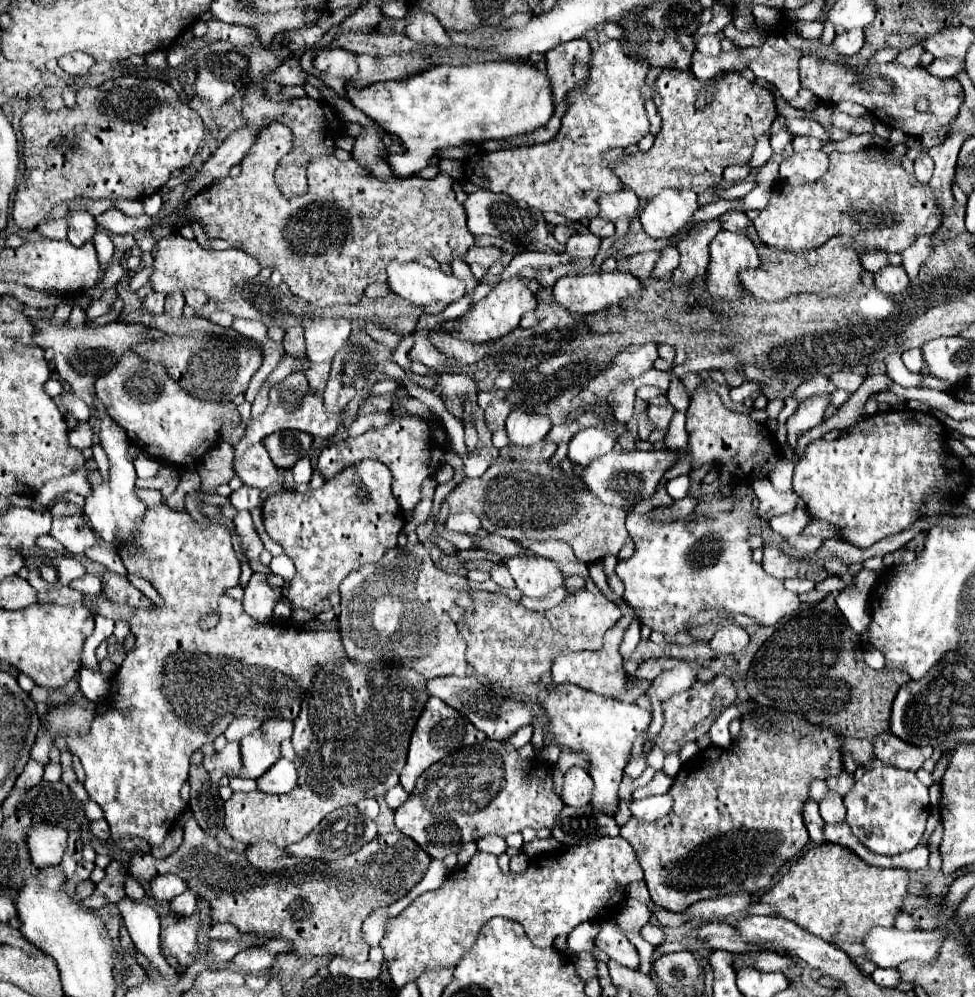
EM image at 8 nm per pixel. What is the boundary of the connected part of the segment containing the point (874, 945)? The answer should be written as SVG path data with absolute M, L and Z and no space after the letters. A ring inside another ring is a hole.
M873 927L873 931L869 931L869 935L865 935L863 939L863 947L867 951L865 959L873 961L877 967L883 967L883 969L897 967L907 959L919 959L919 961L931 963L937 957L943 937L945 933L939 929L937 931L899 931L895 927Z

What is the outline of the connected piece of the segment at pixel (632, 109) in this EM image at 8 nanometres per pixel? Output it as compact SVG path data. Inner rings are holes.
M607 41L599 45L591 53L591 75L583 89L573 91L569 95L569 109L565 113L565 119L561 119L561 131L551 143L535 145L535 147L517 147L517 149L503 149L495 153L483 153L467 161L467 179L483 189L489 189L493 193L505 193L513 197L513 201L525 201L529 207L537 211L555 211L571 221L581 219L593 219L599 213L597 197L601 193L613 193L621 191L623 183L619 177L609 169L609 163L605 161L605 153L609 149L625 149L633 143L637 143L641 137L649 133L649 119L643 105L643 99L639 97L639 87L643 85L649 63L647 61L633 61L621 51L619 41Z

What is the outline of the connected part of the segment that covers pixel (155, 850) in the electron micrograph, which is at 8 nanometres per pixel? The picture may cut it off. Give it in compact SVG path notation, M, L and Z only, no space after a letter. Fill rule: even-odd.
M175 827L169 831L169 835L165 837L165 841L157 847L151 847L151 853L155 857L169 857L179 845L183 843L183 829L181 827Z

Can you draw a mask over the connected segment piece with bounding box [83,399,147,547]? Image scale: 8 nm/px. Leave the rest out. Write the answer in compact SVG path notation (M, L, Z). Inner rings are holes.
M95 399L95 411L99 411L99 421L101 421L101 439L99 445L103 447L103 451L107 453L109 459L109 473L107 477L91 487L91 495L85 499L85 507L83 513L91 519L91 527L113 547L119 547L121 543L125 543L127 539L133 537L135 531L135 519L141 517L147 511L147 505L135 495L135 469L133 469L133 461L127 455L129 449L129 437L125 435L125 431L107 415L105 405L99 403L101 399Z

